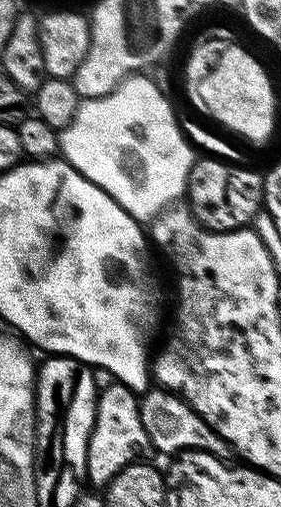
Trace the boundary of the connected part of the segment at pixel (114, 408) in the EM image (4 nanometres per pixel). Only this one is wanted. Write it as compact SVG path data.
M110 383L98 394L96 415L92 435L88 439L88 455L86 456L86 476L91 486L104 487L124 467L134 461L149 458L155 452L155 447L149 439L148 431L144 429L140 415L140 397L129 387L121 383Z

